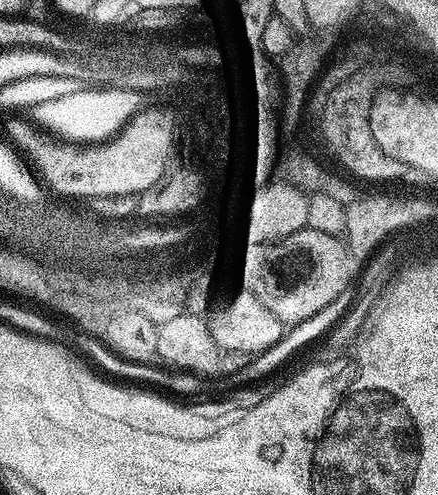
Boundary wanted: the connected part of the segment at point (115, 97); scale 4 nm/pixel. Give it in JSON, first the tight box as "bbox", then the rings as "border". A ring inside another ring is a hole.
{"bbox":[32,86,143,146],"border":[[[97,86],[98,88],[86,88],[72,91],[70,104],[66,106],[66,100],[52,98],[33,109],[32,116],[42,128],[49,130],[55,137],[66,142],[77,142],[82,146],[95,145],[97,142],[105,142],[111,136],[120,132],[123,125],[132,117],[137,116],[143,107],[143,98],[137,91],[126,88],[109,88]],[[38,119],[38,120],[37,120]],[[84,124],[84,132],[80,126]]]}

